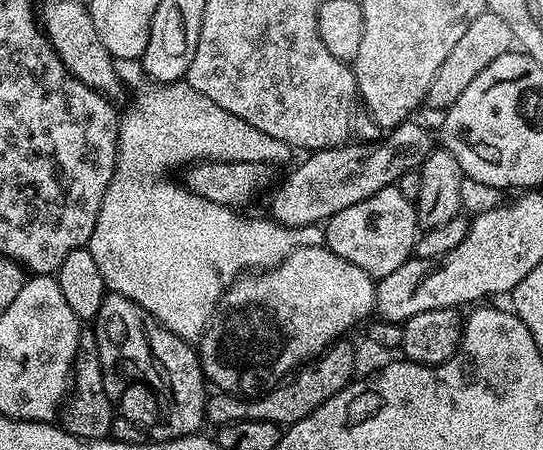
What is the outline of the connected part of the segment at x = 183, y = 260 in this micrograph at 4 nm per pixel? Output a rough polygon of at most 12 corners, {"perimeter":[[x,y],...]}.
{"perimeter":[[115,71],[113,180],[87,241],[110,293],[194,343],[223,293],[325,230],[205,200],[174,166],[289,148]]}

